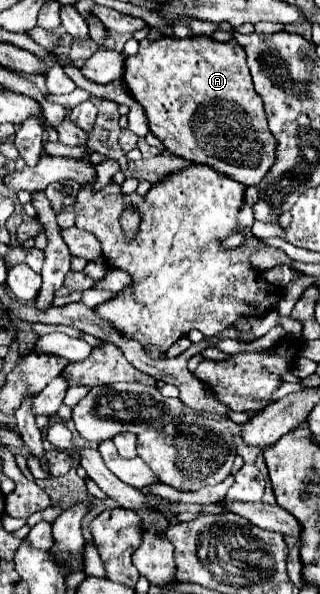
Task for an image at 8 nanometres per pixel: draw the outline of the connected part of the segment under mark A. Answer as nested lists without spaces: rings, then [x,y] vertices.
[[[172,36],[158,40],[144,38],[140,40],[138,54],[126,58],[124,82],[134,100],[146,110],[150,132],[176,156],[208,164],[246,186],[258,184],[272,168],[276,140],[272,140],[272,134],[268,132],[266,112],[254,90],[246,64],[246,52],[234,38],[228,42],[216,42],[210,36],[188,36],[182,40]]]

